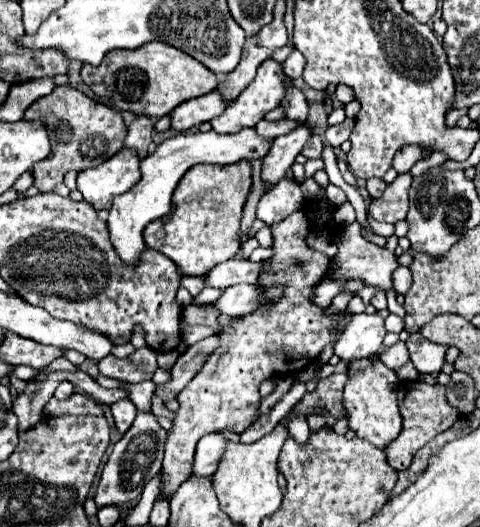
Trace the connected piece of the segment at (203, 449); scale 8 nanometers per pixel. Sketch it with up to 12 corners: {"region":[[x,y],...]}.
{"region":[[221,434],[199,440],[193,474],[213,476],[225,452]]}

